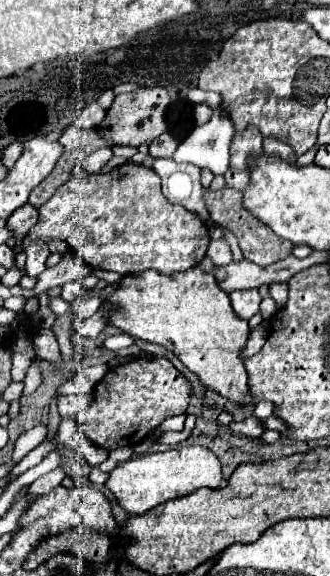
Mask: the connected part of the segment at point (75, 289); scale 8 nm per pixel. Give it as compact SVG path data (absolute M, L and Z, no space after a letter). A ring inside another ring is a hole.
M73 280L73 282L67 282L65 286L63 286L63 292L61 292L61 298L63 300L67 300L69 304L73 302L73 300L77 300L79 296L85 296L85 286L79 282L79 280Z

